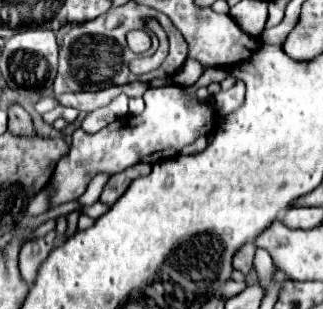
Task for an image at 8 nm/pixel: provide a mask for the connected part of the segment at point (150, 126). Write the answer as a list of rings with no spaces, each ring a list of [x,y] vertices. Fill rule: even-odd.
[[[169,84],[161,88],[149,88],[143,94],[143,100],[145,100],[145,110],[139,118],[131,114],[117,118],[107,128],[95,134],[87,134],[81,128],[73,132],[69,152],[57,162],[55,172],[51,176],[51,184],[49,184],[49,188],[53,188],[49,190],[51,208],[63,202],[77,200],[85,192],[93,174],[99,172],[117,174],[137,162],[155,164],[161,160],[175,158],[185,146],[193,144],[203,134],[211,134],[217,126],[215,110],[209,104],[201,104],[197,98],[195,98],[195,108],[187,108],[185,106],[187,98],[183,96],[183,88],[179,86]]]

